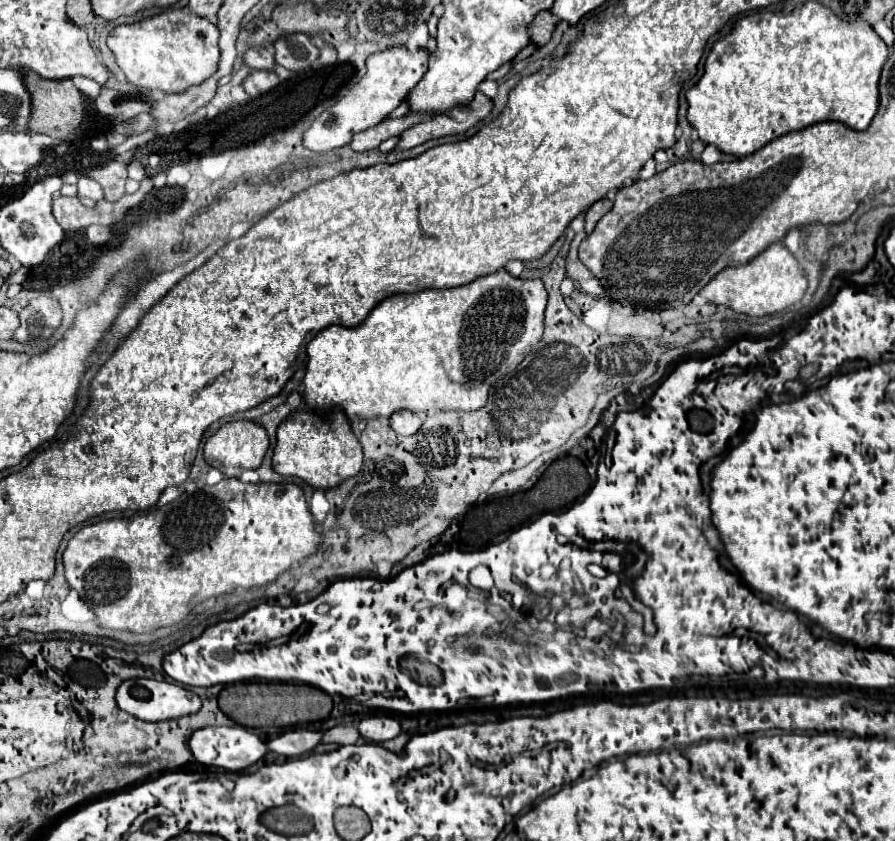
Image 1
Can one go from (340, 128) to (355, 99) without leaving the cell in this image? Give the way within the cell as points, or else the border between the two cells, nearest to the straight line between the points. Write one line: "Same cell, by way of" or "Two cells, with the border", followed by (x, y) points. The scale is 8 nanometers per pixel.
Same cell, by way of (350, 114)

